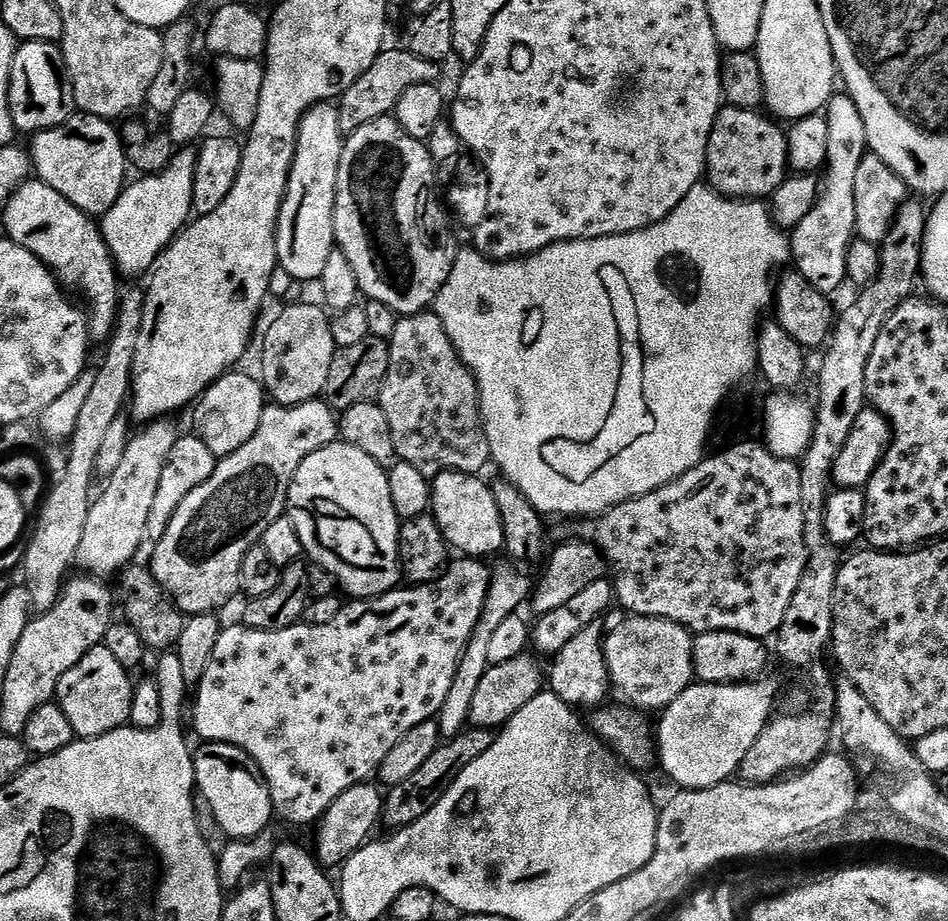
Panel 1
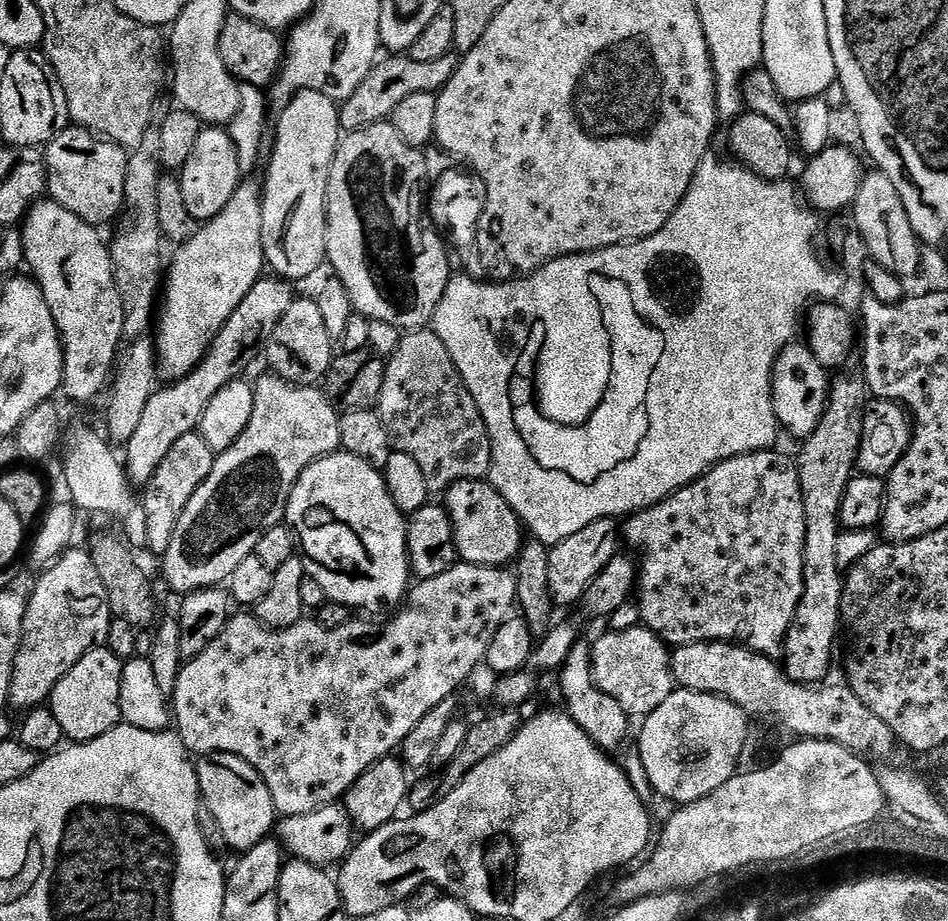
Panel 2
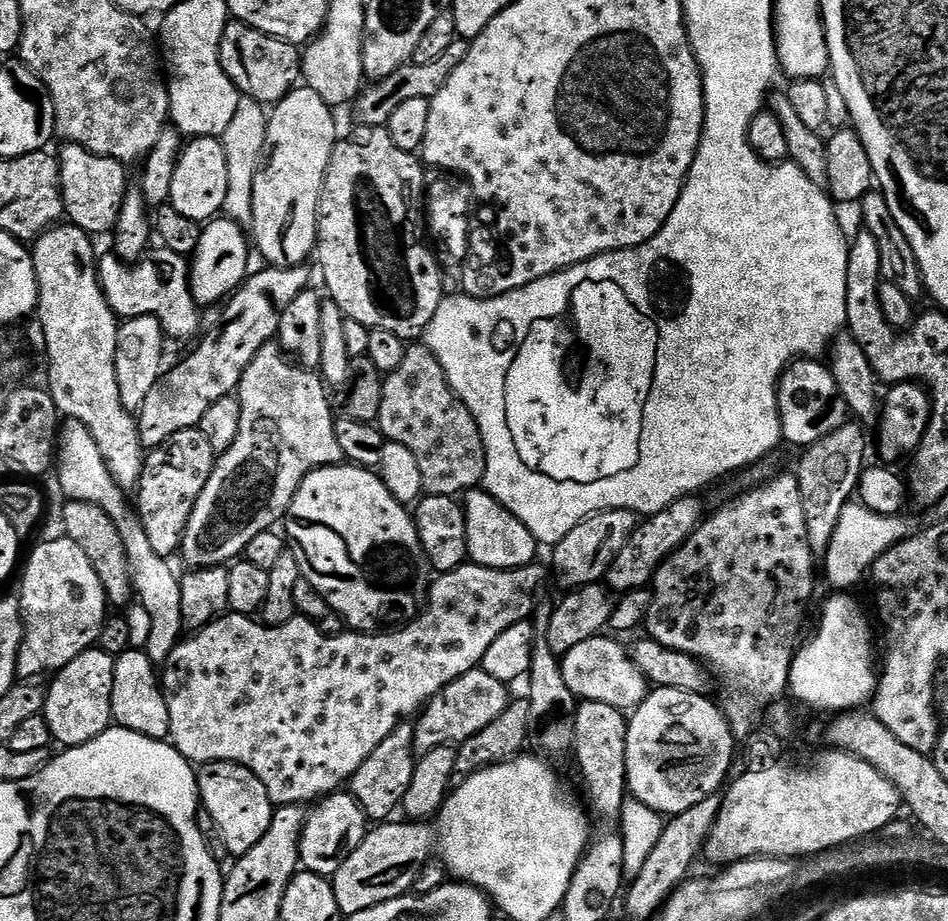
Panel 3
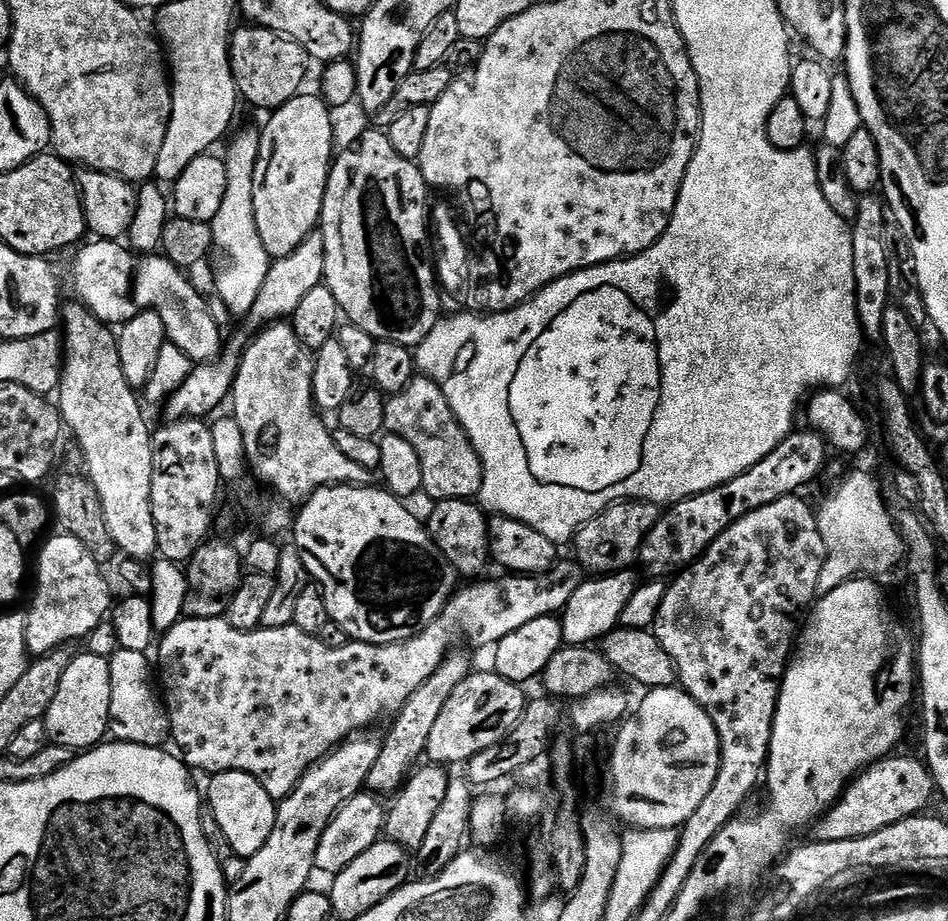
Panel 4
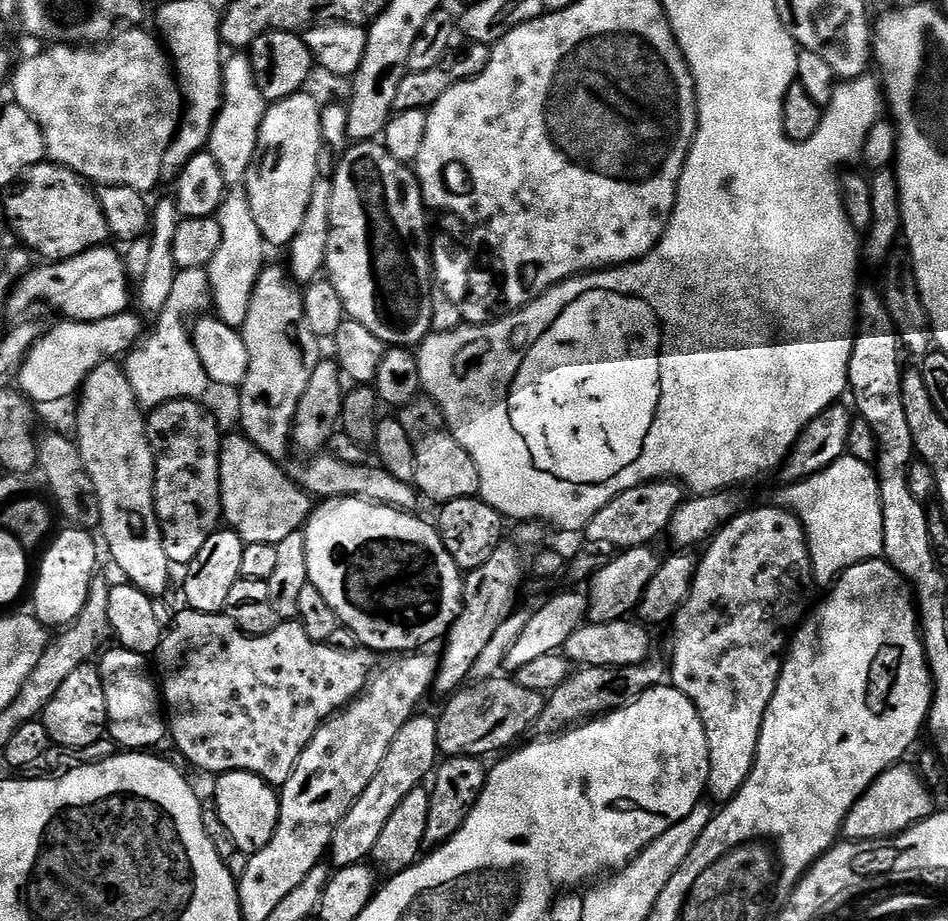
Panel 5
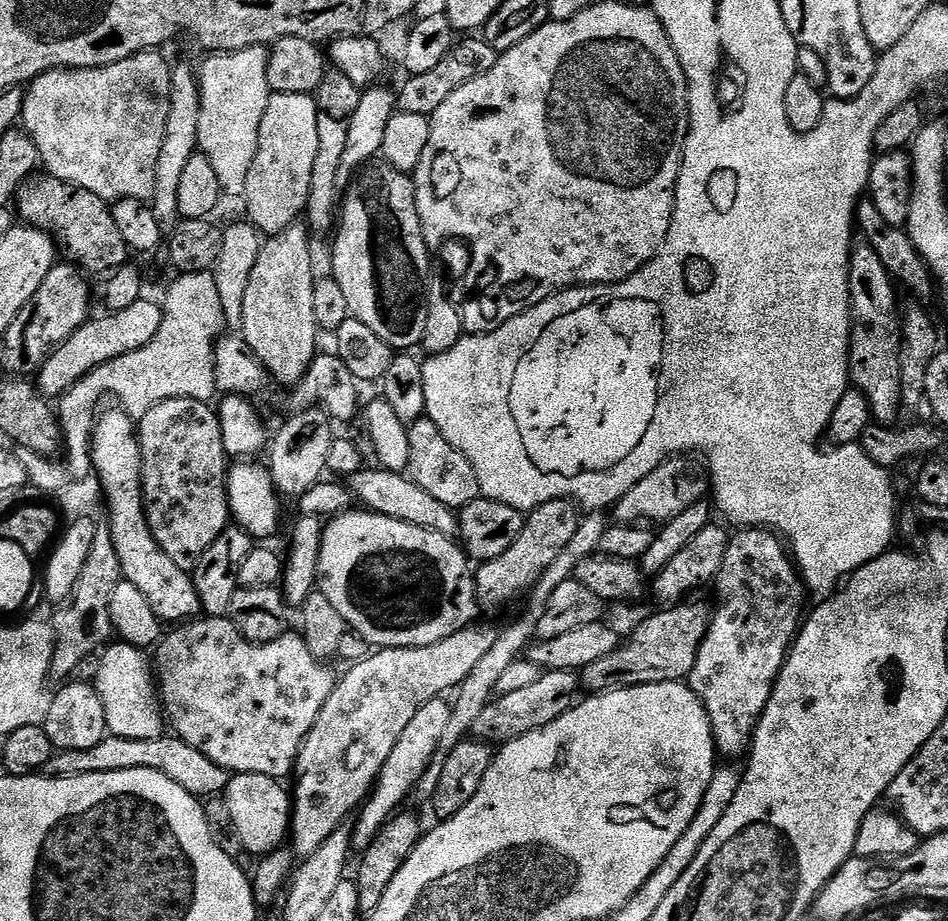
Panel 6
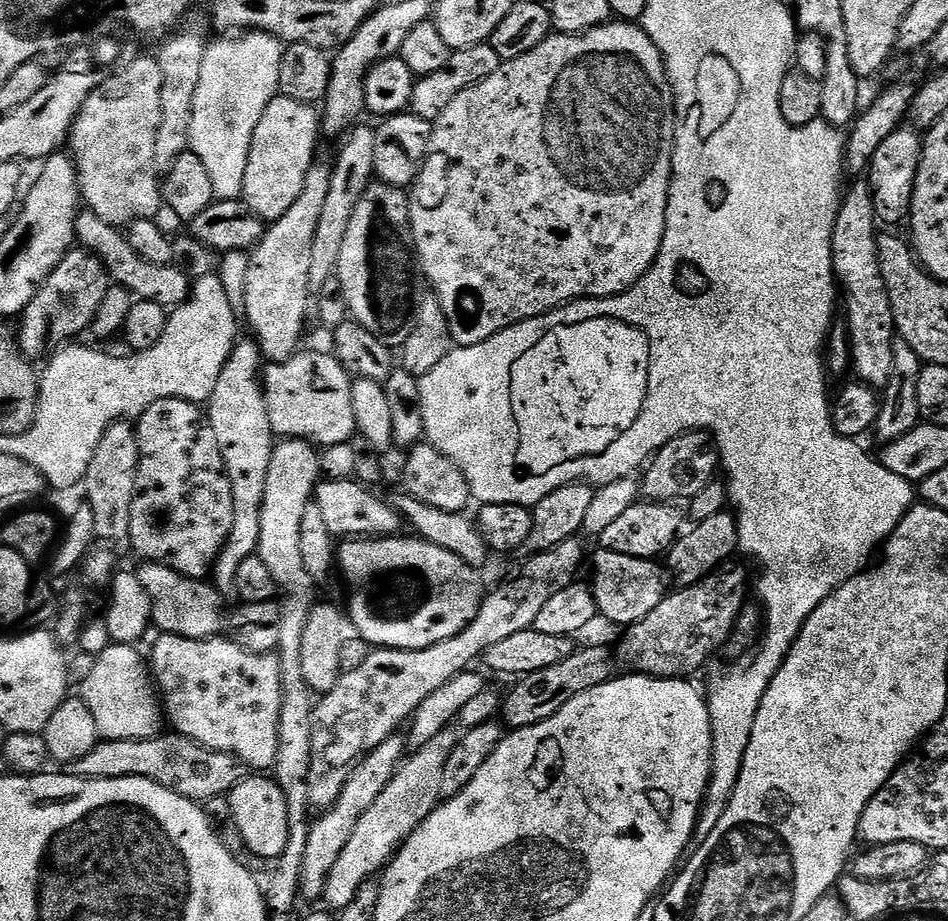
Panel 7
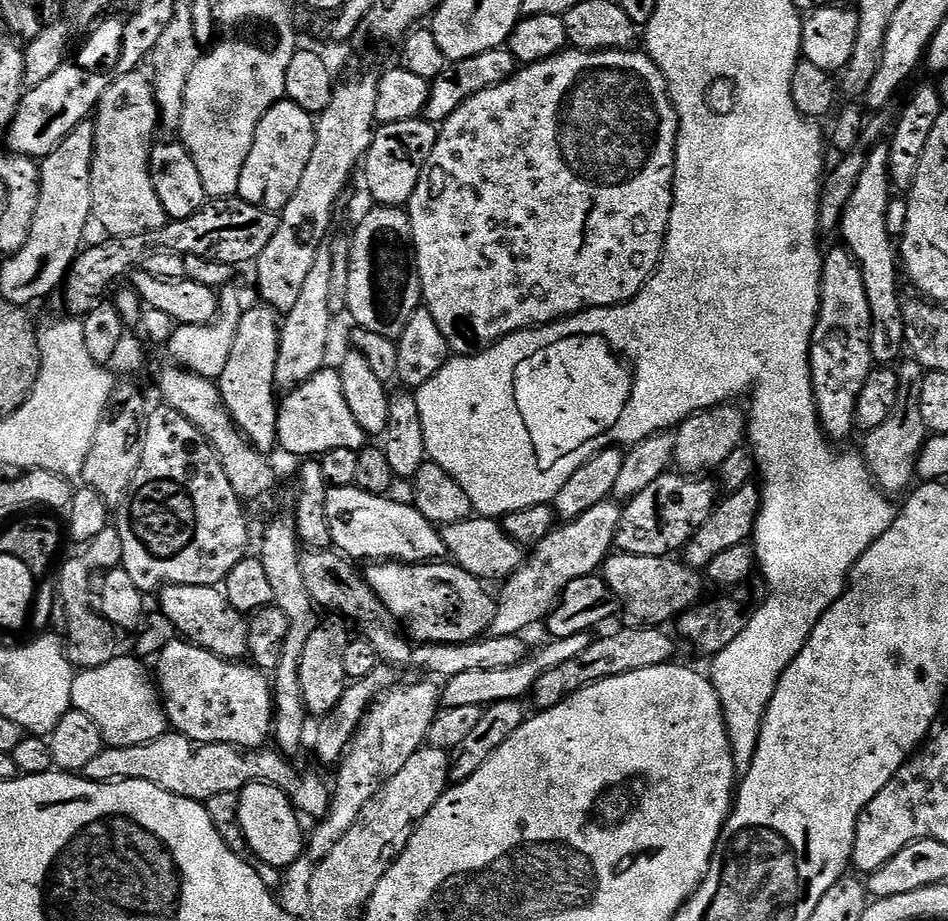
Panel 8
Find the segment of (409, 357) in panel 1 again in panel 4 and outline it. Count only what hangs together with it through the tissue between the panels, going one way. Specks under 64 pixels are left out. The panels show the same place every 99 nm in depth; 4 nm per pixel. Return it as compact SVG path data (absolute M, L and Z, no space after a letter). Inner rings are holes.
M417 374L406 390L385 399L384 432L414 446L414 454L418 454L418 462L422 462L422 492L429 496L429 501L472 500L479 497L484 481L480 455L446 402L446 394L442 394L430 377Z

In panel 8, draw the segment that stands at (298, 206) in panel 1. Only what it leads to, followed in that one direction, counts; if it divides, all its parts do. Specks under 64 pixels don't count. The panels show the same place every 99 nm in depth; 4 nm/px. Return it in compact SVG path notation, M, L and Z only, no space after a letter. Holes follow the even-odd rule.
M282 99L258 122L246 166L242 166L242 178L238 178L238 196L246 203L264 208L267 212L283 212L286 202L294 198L298 181L310 162L310 153L314 150L316 120L313 113L302 110L290 99Z

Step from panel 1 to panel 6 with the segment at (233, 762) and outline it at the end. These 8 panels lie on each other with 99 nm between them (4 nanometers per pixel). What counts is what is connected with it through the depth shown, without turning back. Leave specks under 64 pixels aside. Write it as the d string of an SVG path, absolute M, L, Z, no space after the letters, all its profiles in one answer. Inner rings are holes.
M241 772L229 779L222 793L224 805L228 808L230 827L245 853L263 858L277 851L285 843L292 823L292 798L289 789L278 780L271 780L262 774Z

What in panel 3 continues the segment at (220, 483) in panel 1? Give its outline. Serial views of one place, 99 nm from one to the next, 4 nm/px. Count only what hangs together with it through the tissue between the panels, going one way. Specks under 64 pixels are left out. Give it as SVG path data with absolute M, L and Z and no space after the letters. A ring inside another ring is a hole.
M273 342L262 346L262 350L258 350L258 354L254 358L254 362L250 362L250 366L242 374L240 379L240 387L238 389L238 399L240 401L240 429L234 438L234 442L230 446L230 450L219 453L216 461L216 469L210 474L210 482L206 482L206 490L202 490L202 494L198 498L198 502L194 506L194 514L190 516L190 522L186 526L186 534L182 538L182 546L179 555L184 556L184 560L188 563L189 569L197 568L219 568L227 565L229 562L235 561L237 558L243 557L246 546L250 546L251 540L258 534L267 532L277 527L276 523L283 521L288 514L288 508L292 504L294 494L298 490L298 486L306 478L306 474L314 468L325 468L331 464L339 464L344 460L342 454L342 446L338 446L338 438L334 438L334 411L328 405L328 392L323 379L315 371L297 366L286 355L279 343Z

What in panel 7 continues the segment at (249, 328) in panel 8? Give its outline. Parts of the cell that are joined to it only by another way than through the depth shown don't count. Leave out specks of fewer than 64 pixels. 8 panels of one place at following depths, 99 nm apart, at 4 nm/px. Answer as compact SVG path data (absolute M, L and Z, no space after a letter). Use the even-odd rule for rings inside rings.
M237 339L222 374L218 374L214 394L206 405L208 421L210 426L214 426L214 438L218 438L218 450L222 450L224 468L232 479L236 515L234 526L210 569L211 583L220 594L233 591L242 562L256 555L258 534L262 530L260 511L266 490L266 470L270 470L274 447L270 414L264 401L260 348L255 339L247 339Z

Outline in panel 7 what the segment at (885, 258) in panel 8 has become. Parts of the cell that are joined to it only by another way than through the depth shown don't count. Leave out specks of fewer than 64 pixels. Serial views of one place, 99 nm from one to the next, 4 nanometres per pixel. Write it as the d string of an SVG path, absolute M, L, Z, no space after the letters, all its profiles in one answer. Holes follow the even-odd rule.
M860 182L852 193L843 197L836 229L832 239L832 255L836 257L836 275L842 285L842 296L848 299L848 328L846 335L850 345L850 364L861 381L873 388L883 389L883 384L896 368L896 344L898 333L894 322L894 310L890 294L882 278L882 266L878 262L878 209L872 189Z

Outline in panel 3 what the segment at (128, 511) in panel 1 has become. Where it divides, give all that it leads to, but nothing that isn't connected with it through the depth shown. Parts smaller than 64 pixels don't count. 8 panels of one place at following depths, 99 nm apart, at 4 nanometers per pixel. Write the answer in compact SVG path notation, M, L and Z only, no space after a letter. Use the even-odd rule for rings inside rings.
M264 266L261 272L253 271L248 279L232 293L230 299L223 305L224 321L209 334L199 341L200 345L185 358L181 364L170 367L163 373L157 385L154 386L146 400L138 411L138 427L140 430L140 440L145 449L151 450L164 444L178 430L190 430L199 428L202 422L202 414L214 406L223 396L231 396L240 387L242 374L254 362L258 350L262 346L273 343L277 339L282 322L282 314L298 294L302 294L309 287L307 267L298 268L277 268L275 266Z

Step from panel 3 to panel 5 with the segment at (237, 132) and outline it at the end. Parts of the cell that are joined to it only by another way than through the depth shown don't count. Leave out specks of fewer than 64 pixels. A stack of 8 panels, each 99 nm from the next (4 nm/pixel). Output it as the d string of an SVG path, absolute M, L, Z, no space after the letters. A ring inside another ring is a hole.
M236 186L225 195L220 206L218 219L221 226L221 246L214 254L213 260L206 267L208 285L212 288L211 303L216 304L215 315L226 326L237 330L243 329L248 313L248 303L260 277L260 271L265 268L264 251L266 245L258 230L258 222L254 222L254 214L250 210L247 191Z

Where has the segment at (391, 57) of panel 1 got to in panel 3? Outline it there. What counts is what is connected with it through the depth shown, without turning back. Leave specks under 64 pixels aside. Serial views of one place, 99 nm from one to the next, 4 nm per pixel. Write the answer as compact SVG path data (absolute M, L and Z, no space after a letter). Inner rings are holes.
M458 38L454 42L450 42L446 51L439 58L434 58L434 62L425 64L409 62L398 70L394 70L394 74L390 74L390 78L382 78L369 83L354 101L355 119L365 128L379 128L387 125L390 114L394 114L394 110L398 110L398 106L403 106L407 100L413 98L431 100L434 94L438 94L438 90L442 90L442 86L446 86L446 78L450 78L450 74L454 74L454 70L458 70L462 58L466 58L468 46L469 41Z

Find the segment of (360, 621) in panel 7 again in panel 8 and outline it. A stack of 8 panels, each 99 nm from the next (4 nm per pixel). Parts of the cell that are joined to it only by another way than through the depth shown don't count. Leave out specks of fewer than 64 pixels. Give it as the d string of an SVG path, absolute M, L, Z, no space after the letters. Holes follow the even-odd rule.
M372 562L367 565L366 579L368 585L374 590L376 597L382 602L382 606L388 615L397 622L402 622L402 628L413 641L427 642L429 644L464 644L468 640L479 640L491 629L496 613L496 600L487 592L485 585L478 579L471 576L466 570L462 570L457 564L451 562L429 562L426 564L397 564L395 562Z

